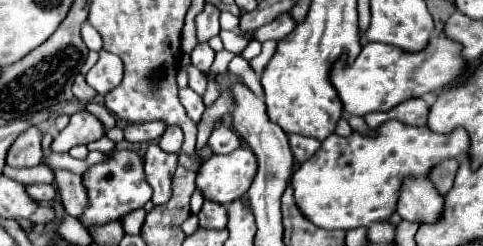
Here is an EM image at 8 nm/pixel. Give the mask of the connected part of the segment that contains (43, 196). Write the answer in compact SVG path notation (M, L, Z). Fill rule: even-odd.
M35 184L35 186L25 186L29 190L31 198L37 198L37 202L51 202L57 196L57 190L53 184Z

